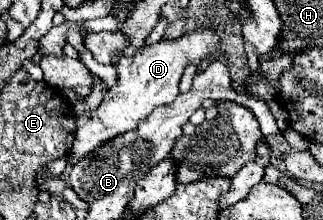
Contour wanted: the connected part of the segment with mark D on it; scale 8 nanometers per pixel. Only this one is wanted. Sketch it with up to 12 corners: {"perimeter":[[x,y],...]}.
{"perimeter":[[213,26],[121,56],[117,84],[77,116],[69,164],[175,100]]}

